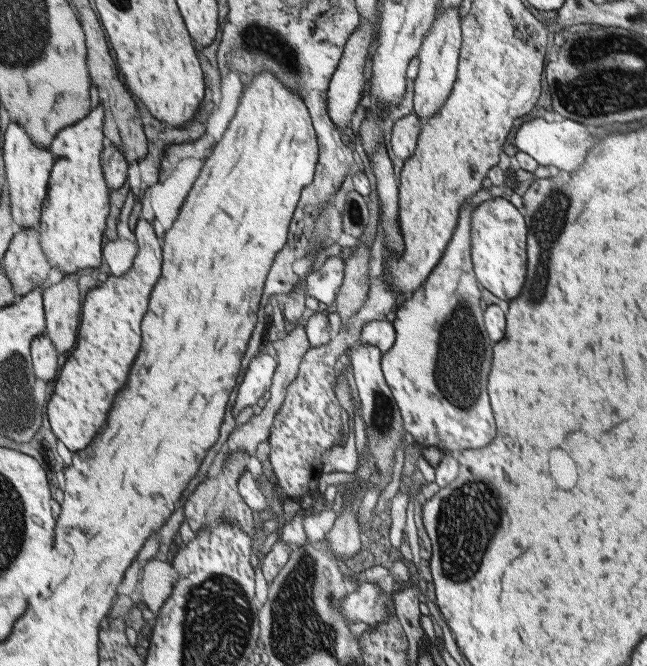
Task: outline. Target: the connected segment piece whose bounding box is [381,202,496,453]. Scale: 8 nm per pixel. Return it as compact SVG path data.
M465 203L460 210L458 228L427 280L396 311L393 322L394 346L382 354L381 369L387 386L399 406L404 428L411 441L424 448L434 446L441 451L460 452L466 448L484 448L496 436L494 414L490 408L486 380L492 366L494 342L486 334L480 308L479 279L474 272L471 250L472 212L477 206Z

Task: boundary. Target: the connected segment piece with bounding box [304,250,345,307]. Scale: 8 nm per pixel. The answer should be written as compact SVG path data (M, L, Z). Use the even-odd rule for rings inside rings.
M336 250L331 251L320 270L307 272L304 276L305 295L324 302L328 307L334 304L336 290L343 283L344 267L345 261L339 257Z

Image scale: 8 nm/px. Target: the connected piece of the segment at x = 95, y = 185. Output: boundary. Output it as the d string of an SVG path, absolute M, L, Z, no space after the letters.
M99 104L84 121L61 130L50 147L59 160L52 173L40 232L51 263L60 267L66 275L100 268L104 262L114 191L108 182L103 161L108 143L106 110L104 105Z

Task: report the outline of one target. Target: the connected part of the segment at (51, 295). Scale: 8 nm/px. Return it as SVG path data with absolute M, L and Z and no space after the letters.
M67 276L45 289L47 333L60 352L68 352L78 343L83 320L80 282Z

